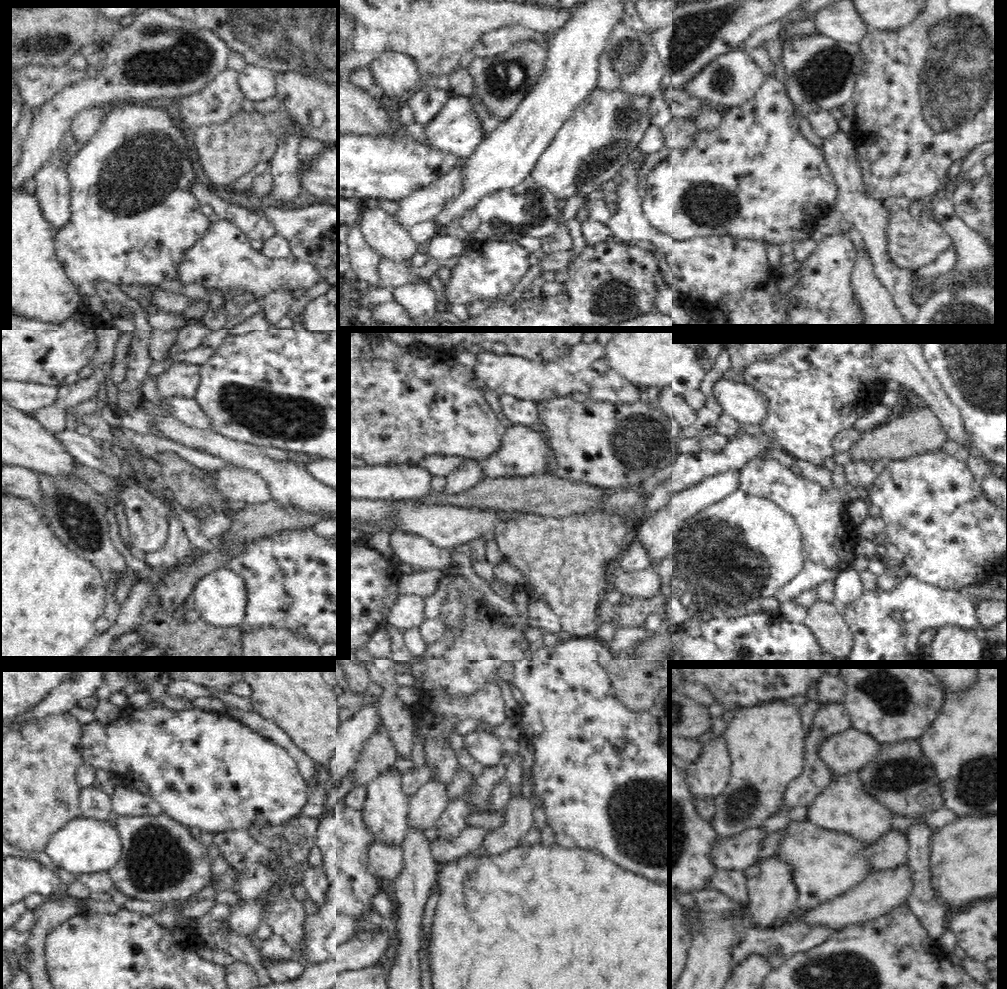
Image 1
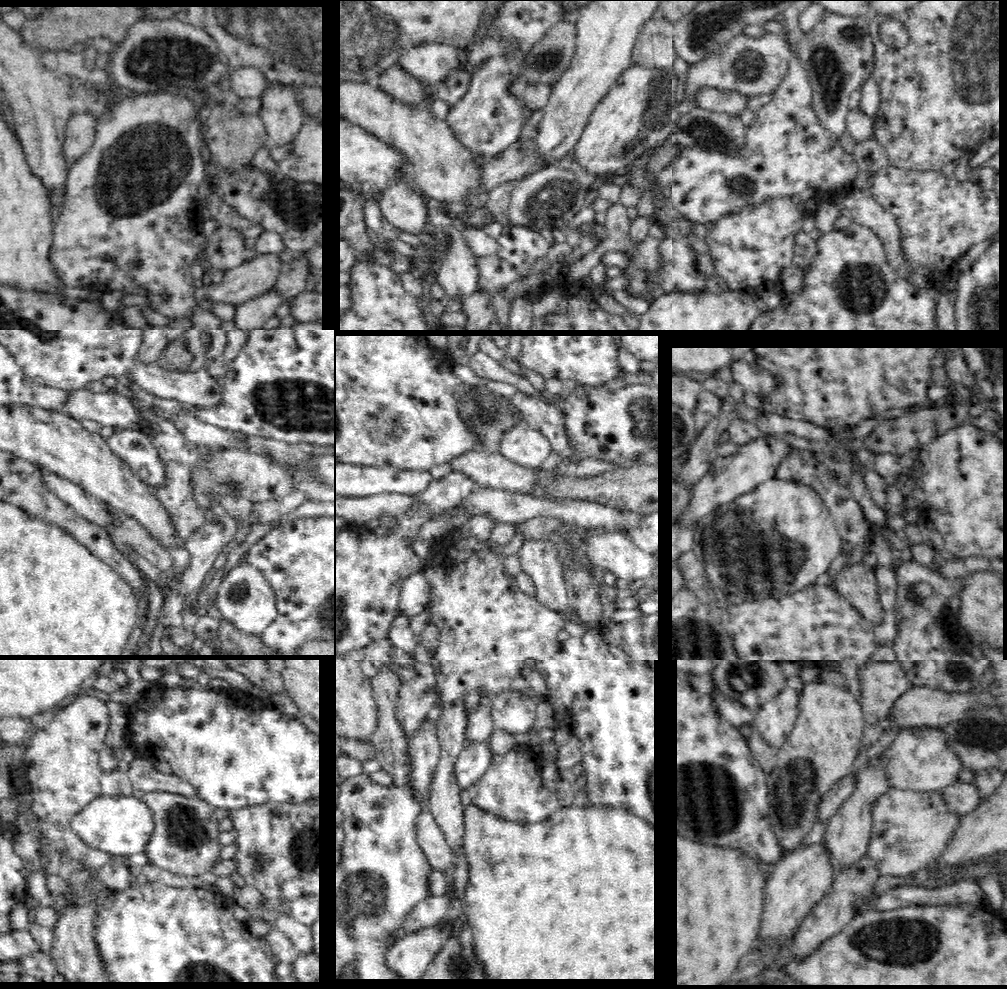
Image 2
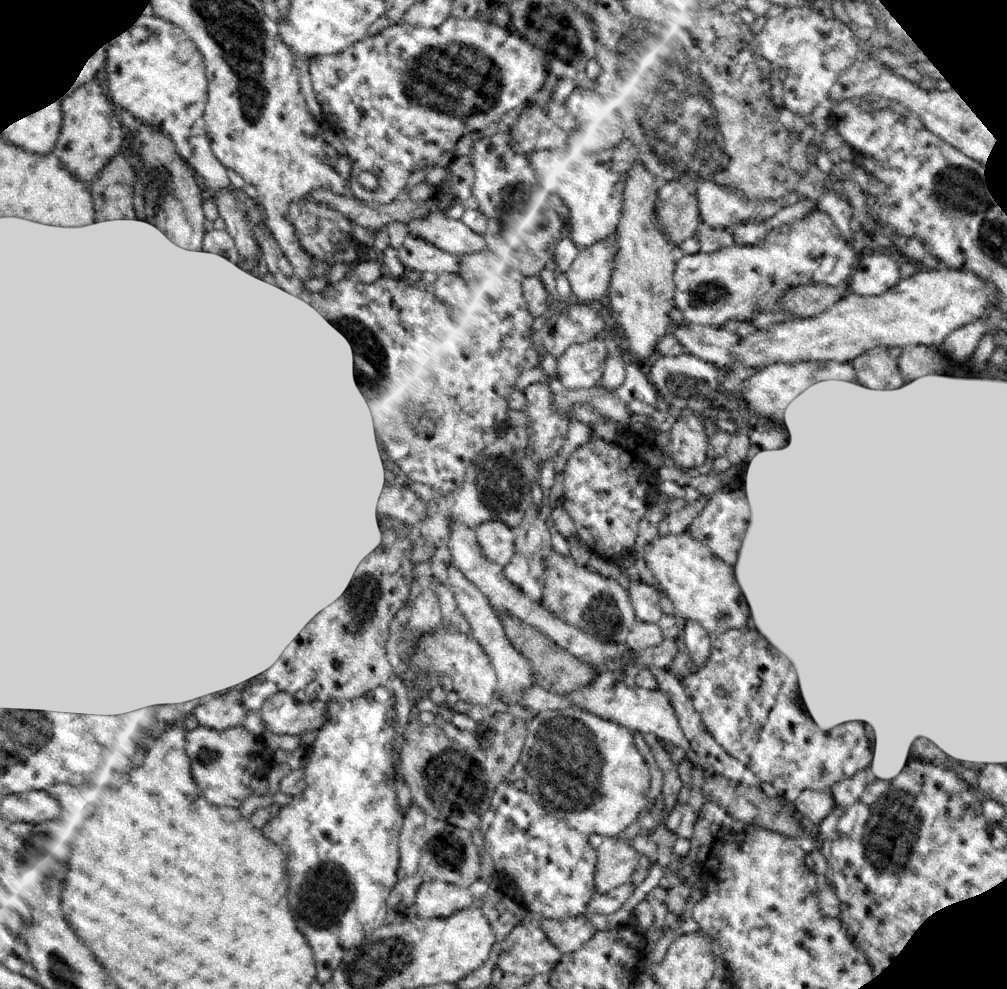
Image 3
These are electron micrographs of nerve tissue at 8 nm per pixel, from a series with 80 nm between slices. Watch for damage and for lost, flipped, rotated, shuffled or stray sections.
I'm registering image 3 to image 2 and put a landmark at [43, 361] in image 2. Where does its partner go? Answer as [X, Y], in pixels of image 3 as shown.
[225, 126]

